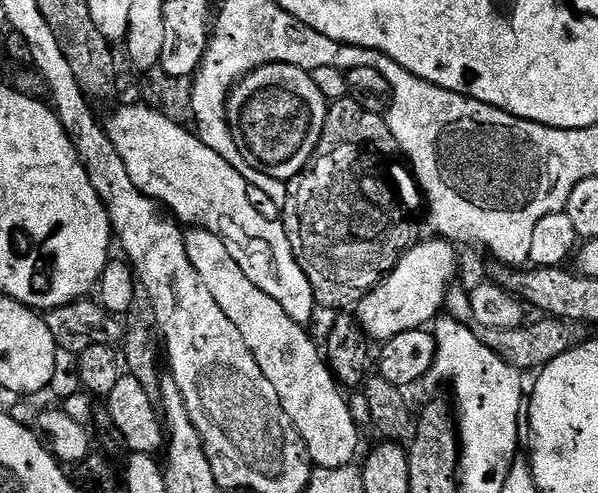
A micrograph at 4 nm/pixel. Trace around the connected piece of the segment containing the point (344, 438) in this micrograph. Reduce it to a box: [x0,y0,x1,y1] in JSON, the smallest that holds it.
[183,228,361,468]

